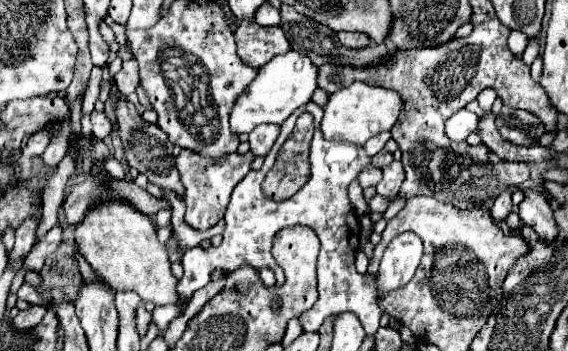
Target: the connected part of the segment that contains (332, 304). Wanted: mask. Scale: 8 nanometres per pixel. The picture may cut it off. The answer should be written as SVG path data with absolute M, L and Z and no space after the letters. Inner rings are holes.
M313 101L299 107L281 125L281 133L273 145L273 151L265 157L263 167L257 171L249 171L235 185L231 201L225 211L223 243L219 247L209 247L209 249L201 249L201 247L189 249L181 259L181 263L185 267L185 275L177 283L177 295L183 297L183 301L189 301L197 289L205 287L211 281L213 269L217 269L217 267L227 273L235 271L241 265L251 265L255 269L269 267L275 273L276 286L281 287L285 283L285 277L283 277L283 269L275 263L275 259L271 255L273 239L285 227L307 225L319 237L321 253L319 253L319 261L317 261L319 301L309 311L305 311L301 317L297 317L303 331L317 333L325 317L349 311L349 313L357 315L357 319L361 321L367 335L375 335L375 331L379 329L381 315L383 315L383 309L379 305L379 299L381 299L379 293L396 290L411 281L411 277L415 275L419 261L421 261L421 243L413 233L401 233L386 248L375 279L371 279L371 275L359 275L355 271L355 253L359 247L359 221L357 221L357 213L347 197L347 187L357 177L357 173L371 163L371 157L365 153L365 149L361 145L323 139L321 129L319 129L321 117L323 117L323 109L319 105L315 105ZM305 111L313 115L313 127L315 127L313 143L309 149L309 181L305 183L305 187L301 187L293 197L289 197L285 201L267 199L267 195L263 195L263 191L261 191L261 183L263 183L267 171L273 167L277 151L281 149L281 145L293 131L297 117Z

